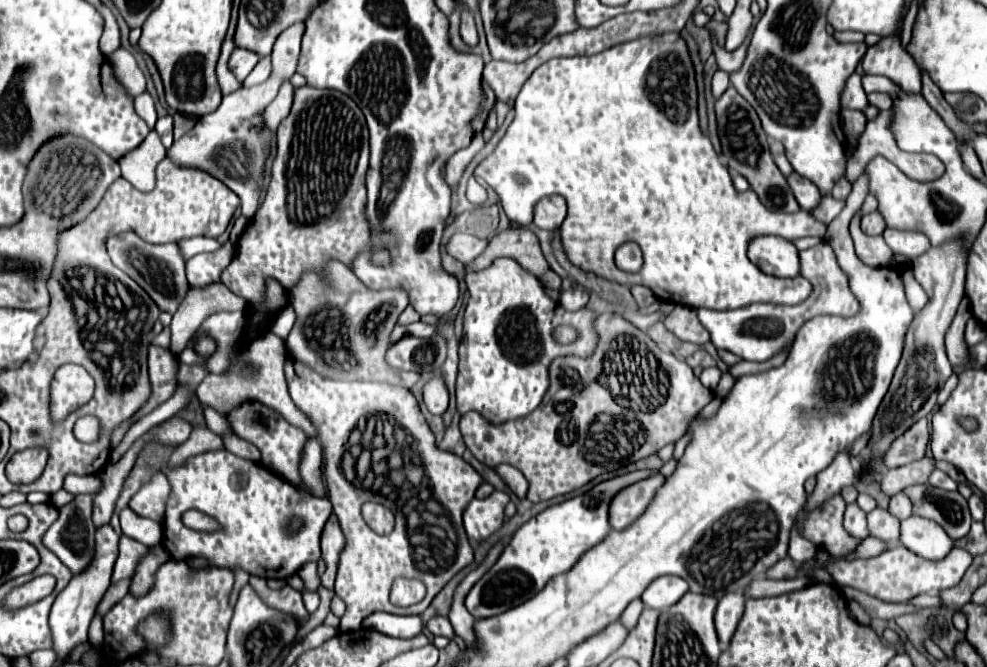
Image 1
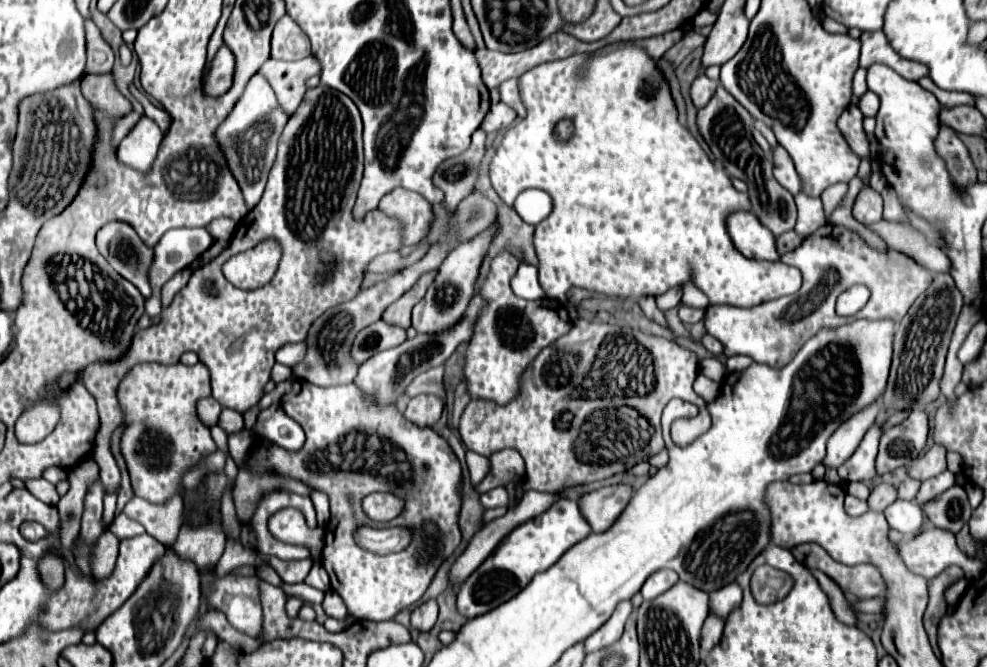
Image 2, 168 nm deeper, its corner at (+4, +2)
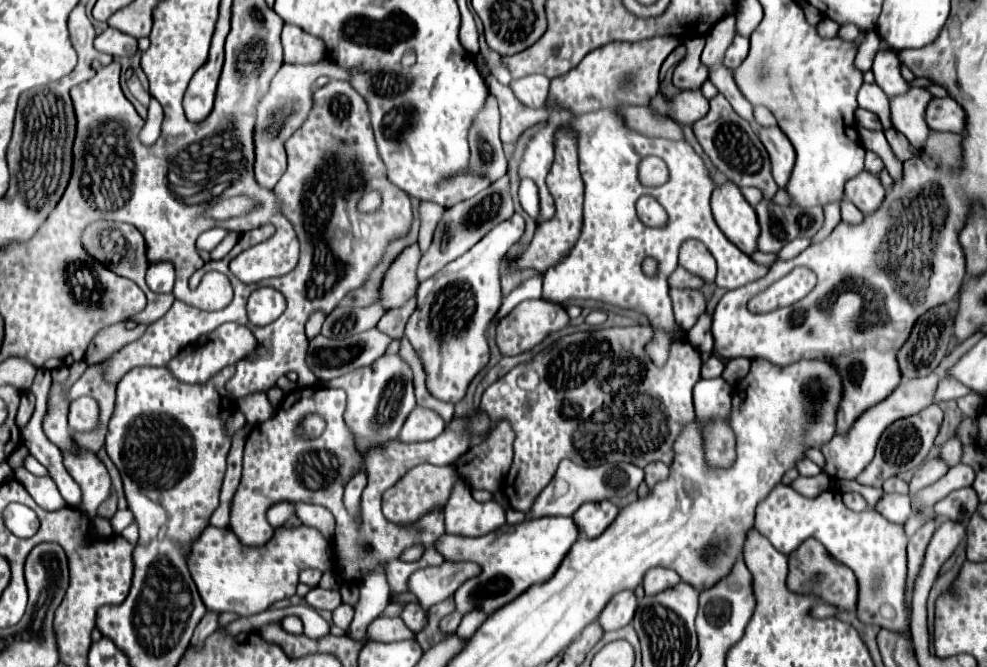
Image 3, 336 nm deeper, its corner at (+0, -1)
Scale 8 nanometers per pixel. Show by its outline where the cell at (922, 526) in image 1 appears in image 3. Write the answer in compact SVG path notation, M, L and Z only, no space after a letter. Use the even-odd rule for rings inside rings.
M882 493L876 503L876 511L894 523L906 523L910 517L910 495Z

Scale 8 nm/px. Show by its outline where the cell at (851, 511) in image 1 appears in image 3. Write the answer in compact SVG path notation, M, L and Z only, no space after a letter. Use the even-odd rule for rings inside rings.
M842 493L842 501L852 511L864 511L864 509L868 509L868 503L866 503L866 499L860 493Z

